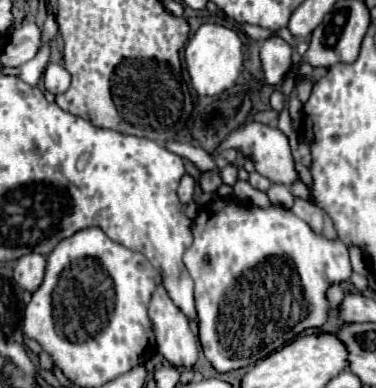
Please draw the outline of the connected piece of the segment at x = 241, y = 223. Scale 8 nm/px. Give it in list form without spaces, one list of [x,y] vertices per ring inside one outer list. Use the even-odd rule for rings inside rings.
[[[216,198],[198,210],[192,234],[194,242],[184,254],[184,264],[196,286],[200,342],[206,358],[218,372],[252,366],[294,342],[304,330],[322,328],[330,310],[326,298],[328,288],[352,276],[348,248],[340,240],[328,240],[316,234],[302,218],[280,204],[260,208],[254,204],[240,204],[234,198]],[[206,254],[210,256],[208,264],[202,260]]]

